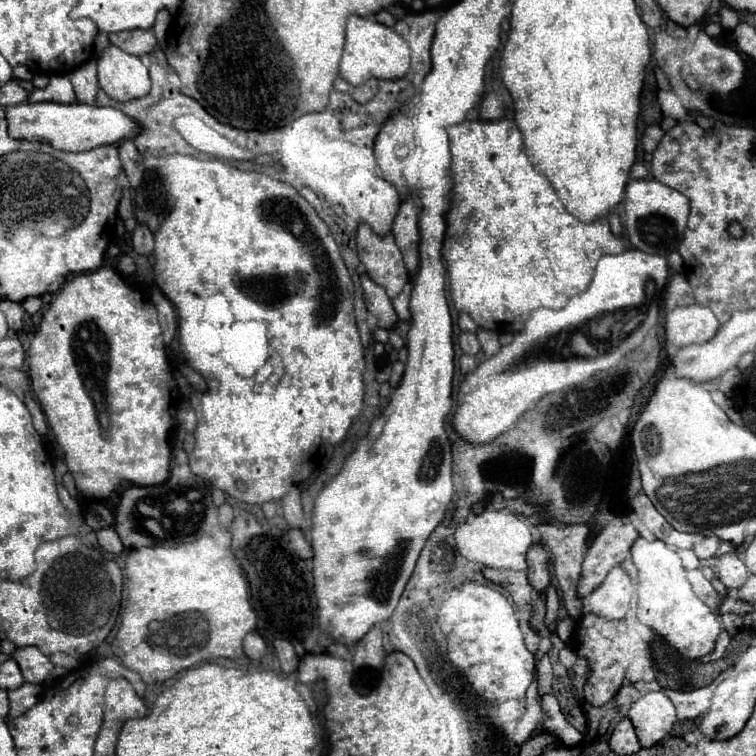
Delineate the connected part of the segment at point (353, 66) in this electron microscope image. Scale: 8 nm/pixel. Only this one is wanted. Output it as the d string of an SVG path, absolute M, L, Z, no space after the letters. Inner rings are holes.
M350 16L348 18L348 28L346 28L346 46L344 46L344 56L340 60L340 74L352 84L364 84L368 78L376 80L396 80L404 78L408 74L408 42L396 34L394 28L388 28L372 18L360 18L360 16Z

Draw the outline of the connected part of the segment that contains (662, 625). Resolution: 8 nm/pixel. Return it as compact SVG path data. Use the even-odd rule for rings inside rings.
M640 538L632 548L632 556L640 572L638 620L652 628L658 636L662 636L682 656L690 660L700 660L708 656L716 648L716 642L722 634L720 616L694 594L678 554L660 540L648 542Z

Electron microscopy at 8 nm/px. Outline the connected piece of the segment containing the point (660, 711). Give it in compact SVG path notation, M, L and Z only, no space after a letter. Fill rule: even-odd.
M664 692L644 694L632 704L628 718L644 748L654 748L664 738L668 738L676 722L674 706Z

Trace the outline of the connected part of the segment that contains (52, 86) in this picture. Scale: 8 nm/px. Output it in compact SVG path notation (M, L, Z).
M54 76L44 90L34 90L30 94L30 102L74 102L74 90L68 76Z

